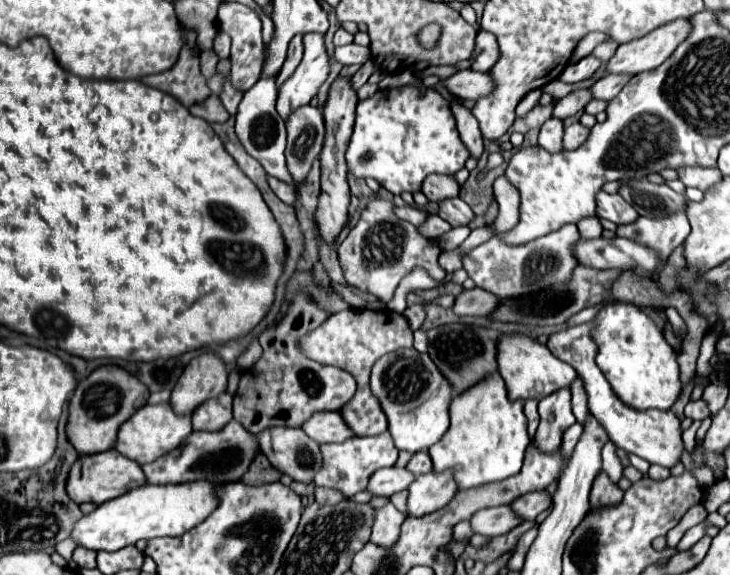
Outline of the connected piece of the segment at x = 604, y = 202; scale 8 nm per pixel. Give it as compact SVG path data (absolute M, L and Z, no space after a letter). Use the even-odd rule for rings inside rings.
M599 191L596 195L596 204L596 214L616 225L632 223L638 219L638 213L634 211L634 207L630 203L626 203L618 193L608 195L604 191Z

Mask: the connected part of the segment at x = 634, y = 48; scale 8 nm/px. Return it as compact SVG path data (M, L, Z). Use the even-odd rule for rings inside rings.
M676 19L672 23L666 23L664 27L658 27L636 41L622 43L616 49L614 57L604 63L606 73L638 75L642 71L654 69L662 65L668 55L672 55L672 51L678 47L678 43L686 37L688 19Z

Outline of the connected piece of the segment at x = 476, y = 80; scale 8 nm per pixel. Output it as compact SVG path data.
M462 69L442 79L442 85L458 99L476 101L480 95L486 95L492 89L492 79L486 73L478 73L474 69Z

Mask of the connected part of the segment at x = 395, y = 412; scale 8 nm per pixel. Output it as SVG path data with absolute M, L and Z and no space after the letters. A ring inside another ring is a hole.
M400 349L380 357L372 367L370 387L388 417L388 429L400 451L428 451L448 431L452 389L440 371L436 371L436 365L428 355L422 355L416 349Z

